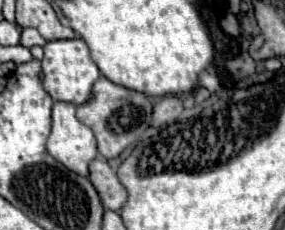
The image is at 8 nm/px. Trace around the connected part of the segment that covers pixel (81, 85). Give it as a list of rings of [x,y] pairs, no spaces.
[[[68,39],[68,41],[48,41],[44,45],[42,75],[44,75],[42,85],[54,101],[82,105],[86,103],[86,99],[90,99],[92,85],[100,77],[100,71],[88,53],[88,45],[82,39]]]

